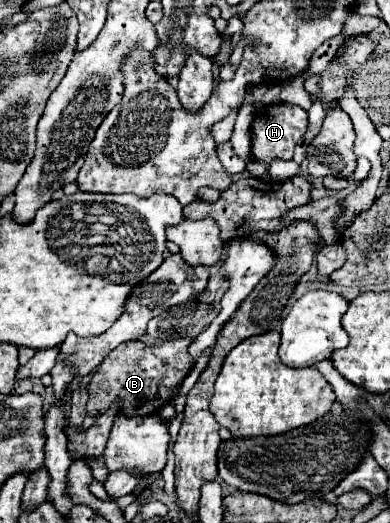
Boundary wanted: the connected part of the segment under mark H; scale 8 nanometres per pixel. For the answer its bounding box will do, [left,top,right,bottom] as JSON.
[251,104,307,164]

